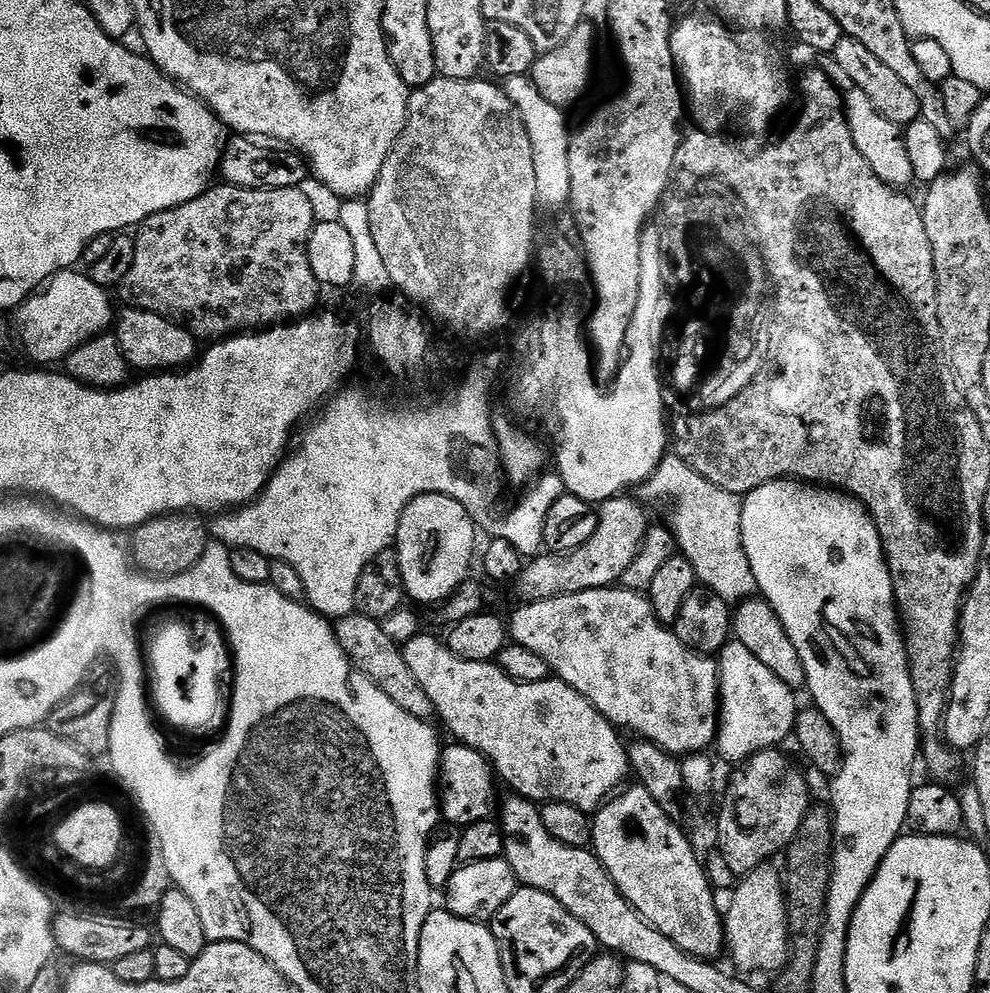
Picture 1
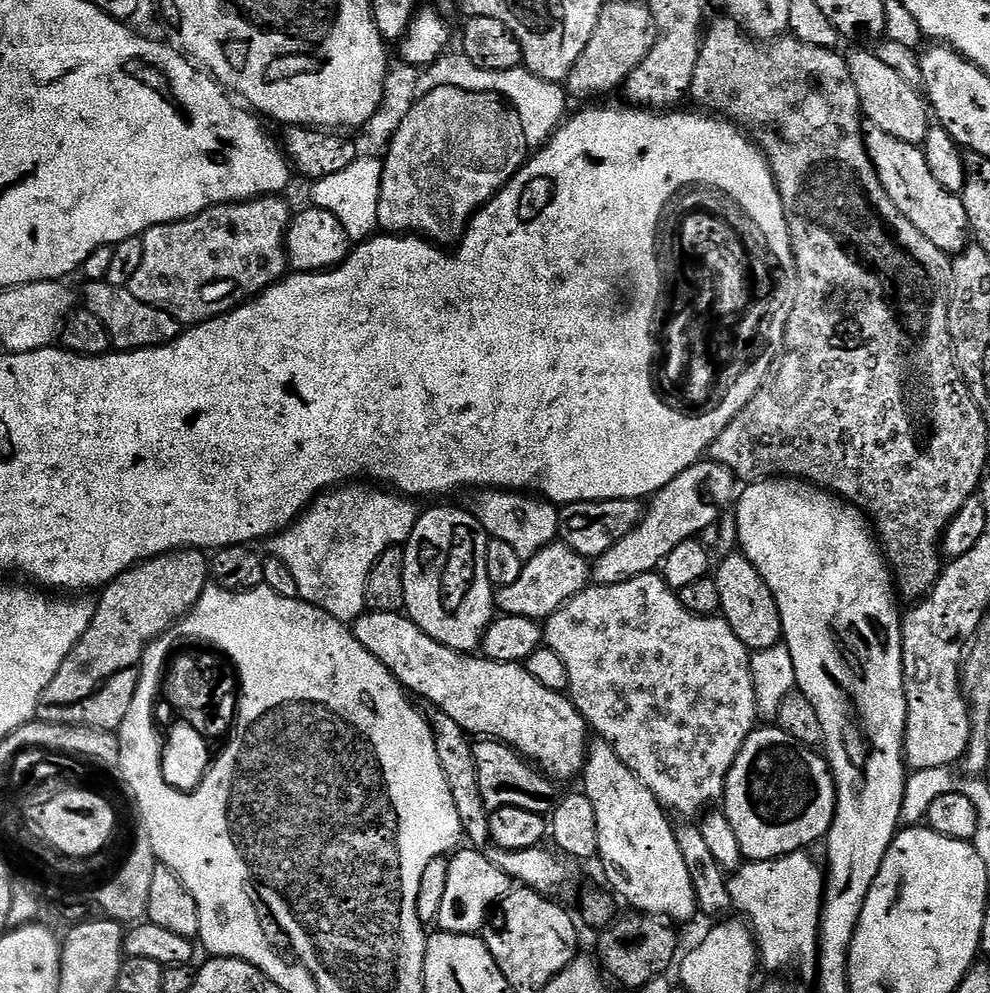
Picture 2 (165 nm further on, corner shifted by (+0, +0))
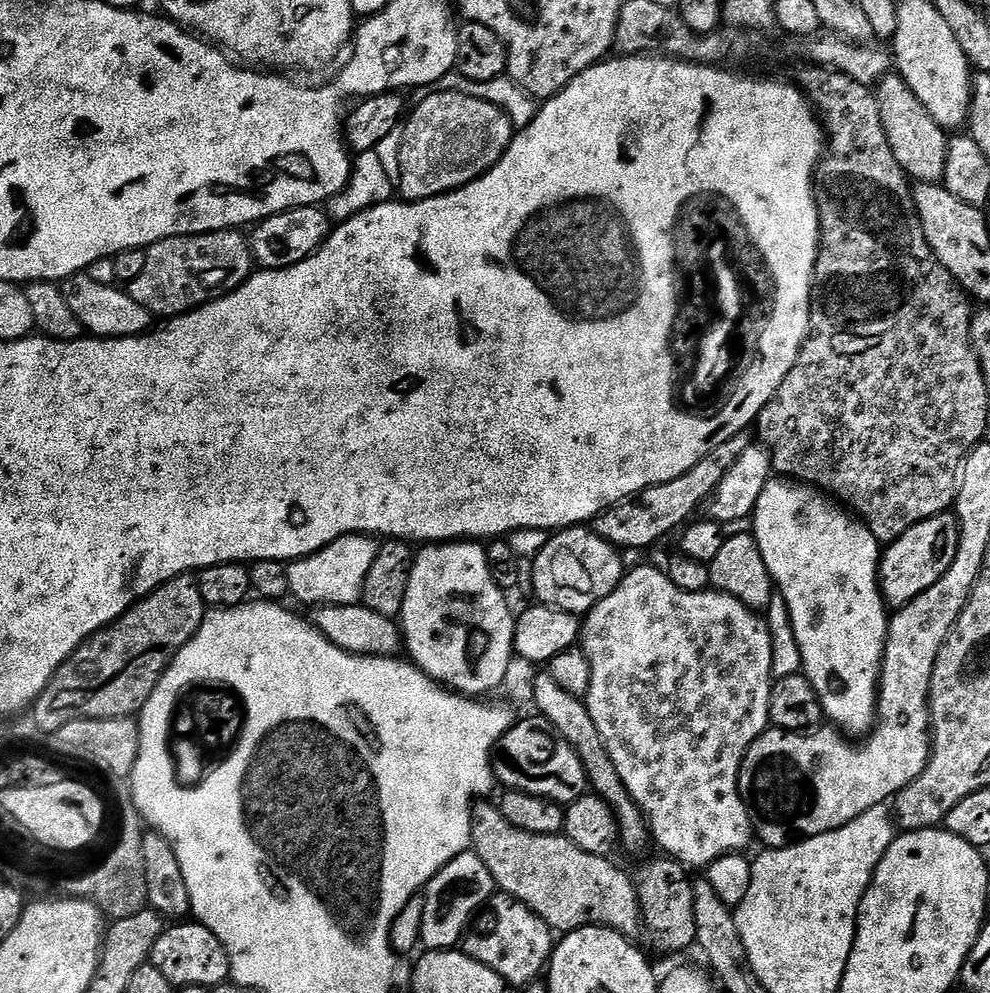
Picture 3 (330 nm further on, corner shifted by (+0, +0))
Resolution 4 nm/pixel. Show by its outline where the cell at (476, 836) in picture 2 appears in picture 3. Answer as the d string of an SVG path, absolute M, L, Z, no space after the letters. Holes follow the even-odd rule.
M495 803L475 805L472 814L472 843L471 851L475 852L478 858L482 858L482 862L486 866L486 870L490 870L490 874L494 878L497 889L514 897L518 902L522 902L530 910L534 910L534 914L538 914L538 918L542 918L548 923L549 928L560 934L567 934L578 930L579 928L609 928L615 932L620 932L630 941L637 939L636 935L642 932L642 913L640 911L640 900L636 897L636 886L631 875L627 876L622 869L606 856L598 854L586 854L586 850L578 850L578 846L574 846L574 842L570 842L567 836L561 834L559 836L551 836L550 834L530 834L526 830L518 830L514 826L510 826L510 822L506 822L506 818L500 813L499 807Z

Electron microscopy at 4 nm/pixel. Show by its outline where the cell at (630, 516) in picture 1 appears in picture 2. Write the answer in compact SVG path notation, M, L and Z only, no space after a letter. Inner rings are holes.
M702 458L694 466L682 470L678 478L671 480L663 490L647 501L644 517L638 522L638 526L634 526L634 530L630 530L630 534L626 534L622 542L614 542L614 546L610 546L606 554L595 557L594 567L590 572L591 579L596 584L621 584L647 572L656 572L663 565L670 550L675 550L681 542L697 539L704 534L700 532L706 531L712 523L713 527L725 515L726 510L733 507L734 497L738 492L736 484L738 485L737 477L733 476L728 468L723 468L711 458Z

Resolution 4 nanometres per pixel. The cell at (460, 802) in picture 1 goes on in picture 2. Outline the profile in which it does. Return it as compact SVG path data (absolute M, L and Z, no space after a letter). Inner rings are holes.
M480 738L473 743L472 753L478 770L480 793L489 809L514 806L541 814L550 814L555 810L558 803L557 785L525 760L515 748L491 738Z

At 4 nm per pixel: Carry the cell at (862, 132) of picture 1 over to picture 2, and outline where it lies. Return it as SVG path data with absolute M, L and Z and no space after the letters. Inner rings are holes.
M873 127L865 131L864 145L886 194L923 236L945 254L959 254L969 247L970 229L963 199L938 186L938 178L930 174L930 166L917 145L902 142Z

